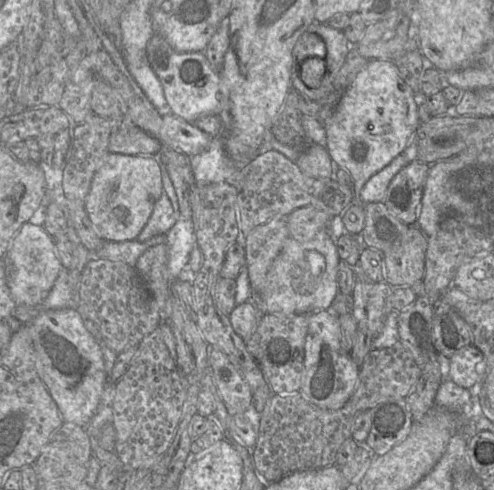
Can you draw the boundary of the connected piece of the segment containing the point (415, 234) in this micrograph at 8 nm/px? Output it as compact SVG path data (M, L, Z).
M416 226L409 227L401 246L383 254L385 282L392 287L412 287L416 281L423 280L427 247L428 238L421 229Z

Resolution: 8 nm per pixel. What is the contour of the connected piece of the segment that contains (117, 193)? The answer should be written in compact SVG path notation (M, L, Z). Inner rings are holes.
M108 151L96 169L84 200L84 208L103 240L136 240L147 223L155 202L163 193L161 170L154 156Z

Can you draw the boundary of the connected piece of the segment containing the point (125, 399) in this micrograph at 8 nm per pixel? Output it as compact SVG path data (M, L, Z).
M159 328L146 335L138 345L124 375L115 383L113 425L116 432L114 452L125 470L153 468L171 445L187 398L189 378L178 369L163 341Z

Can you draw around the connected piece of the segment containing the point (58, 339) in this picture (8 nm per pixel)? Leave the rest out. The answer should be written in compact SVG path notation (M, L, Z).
M75 307L49 309L27 325L38 375L56 403L64 423L86 428L101 399L106 370L100 344L89 333Z

